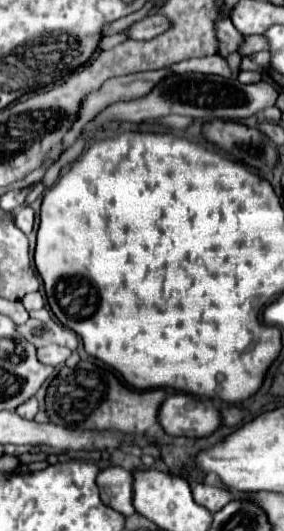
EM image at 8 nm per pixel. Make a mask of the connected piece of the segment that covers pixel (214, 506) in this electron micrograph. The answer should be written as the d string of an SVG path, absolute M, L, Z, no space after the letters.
M208 483L194 485L192 487L192 495L194 495L194 501L198 505L204 505L212 513L220 511L228 501L232 501L232 493L226 487L208 485Z

